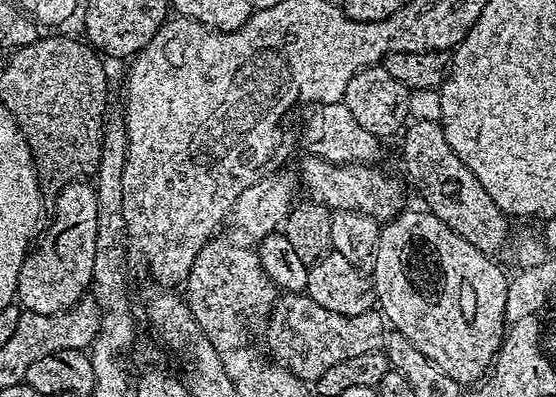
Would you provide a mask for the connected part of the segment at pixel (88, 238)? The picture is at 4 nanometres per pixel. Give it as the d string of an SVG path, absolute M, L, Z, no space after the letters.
M79 181L57 192L55 199L58 200L52 203L52 218L48 223L50 228L27 254L18 278L17 302L23 311L41 315L58 315L70 310L82 302L94 281L92 265L96 261L98 192L89 182Z

